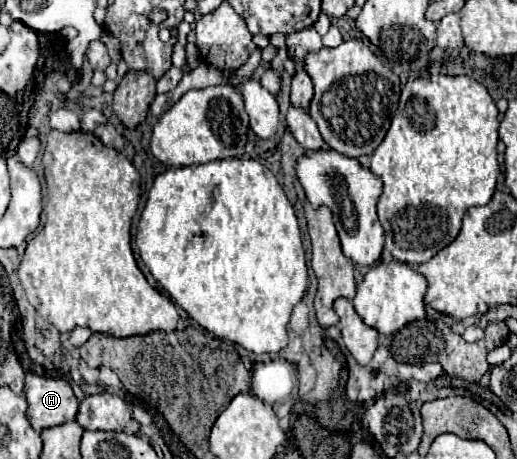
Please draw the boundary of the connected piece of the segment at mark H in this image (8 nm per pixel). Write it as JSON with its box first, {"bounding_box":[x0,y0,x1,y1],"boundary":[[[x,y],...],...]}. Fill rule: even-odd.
{"bounding_box":[25,372,79,432],"boundary":[[[27,372],[25,396],[29,402],[27,418],[37,432],[75,420],[79,410],[79,400],[63,378],[41,378]]]}

